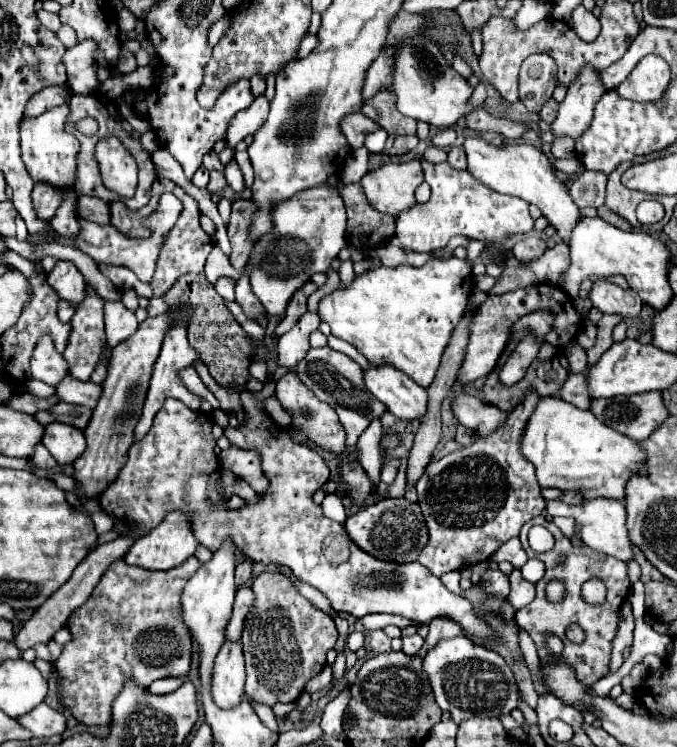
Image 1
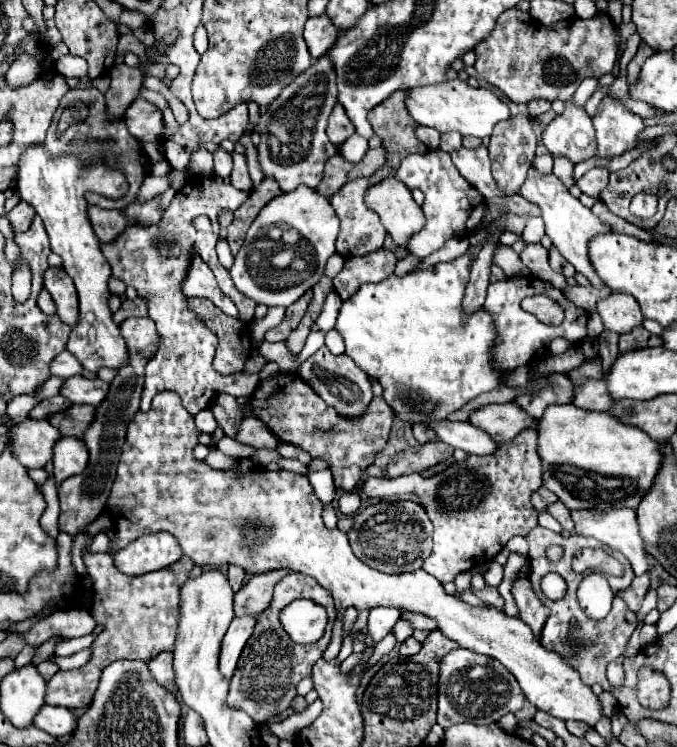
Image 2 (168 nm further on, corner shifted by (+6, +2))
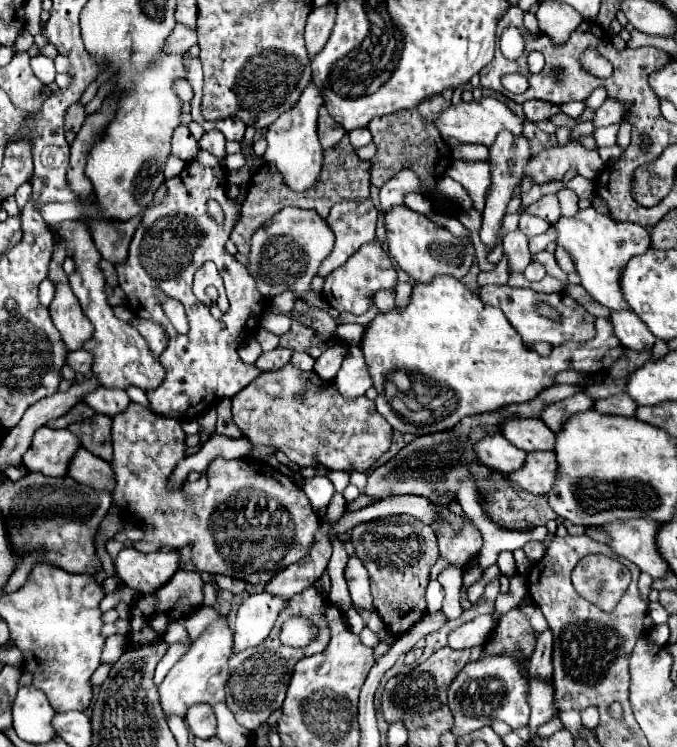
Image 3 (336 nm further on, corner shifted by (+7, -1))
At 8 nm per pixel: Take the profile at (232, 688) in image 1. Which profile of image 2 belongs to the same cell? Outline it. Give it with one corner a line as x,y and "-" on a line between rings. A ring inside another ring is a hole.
245,615
245,617
235,617
221,647
221,659
219,659
219,669
221,673
229,679
235,671
237,659
247,643
247,639
253,635
253,629
259,621
259,615

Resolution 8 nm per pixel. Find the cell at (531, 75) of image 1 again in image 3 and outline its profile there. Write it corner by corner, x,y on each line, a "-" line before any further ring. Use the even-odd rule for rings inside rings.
500,132
496,136
492,148
490,148
490,170
492,170
492,184
490,184
490,194
486,198
486,208
484,208
484,218
482,218
482,228
480,228
480,240
488,248
496,248
500,240
500,230
502,230
502,220
506,216
508,202
512,200
512,194
516,186
522,182
524,176
524,164
532,158
532,146
526,136
512,136
512,132

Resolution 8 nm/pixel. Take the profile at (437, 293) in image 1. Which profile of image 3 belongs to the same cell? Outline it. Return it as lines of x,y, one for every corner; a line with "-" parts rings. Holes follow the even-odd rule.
436,276
428,284
414,284
406,308
380,312
370,324
366,324
360,348
372,376
372,384
378,390
376,410
388,420
394,430
410,432
416,436
448,430
456,426
464,416
496,410
512,402
528,402
544,388
552,386
554,374
558,374
560,370
574,368
594,374
610,368
612,362
622,356
622,344
614,336
610,322
606,318
596,318
596,336
592,340
584,344
566,342
554,346
552,354
544,358
522,344
520,334
510,326
500,308
484,306
484,302
462,280
456,280
452,276
-
392,370
416,370
428,380
436,382
438,388
388,388
388,372

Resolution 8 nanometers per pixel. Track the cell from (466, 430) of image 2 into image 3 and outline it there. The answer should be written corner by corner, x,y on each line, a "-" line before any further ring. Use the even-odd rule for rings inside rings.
502,434
484,436
484,440
476,442
476,460
500,472
518,470
524,464
524,456
526,452
512,446

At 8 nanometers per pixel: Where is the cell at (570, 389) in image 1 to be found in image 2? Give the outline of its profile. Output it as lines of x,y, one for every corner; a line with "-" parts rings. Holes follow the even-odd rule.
591,379
583,385
575,387
575,399
573,405
589,411
609,411
613,407
615,399
609,395
607,385
603,379

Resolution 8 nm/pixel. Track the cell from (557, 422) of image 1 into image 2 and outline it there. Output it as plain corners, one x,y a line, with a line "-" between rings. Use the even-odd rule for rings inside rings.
549,405
539,419
539,455
543,463
543,485
553,491
567,509
637,509
641,499
651,491
661,467
661,443
647,437
635,425
625,425
611,413
585,411
569,405

